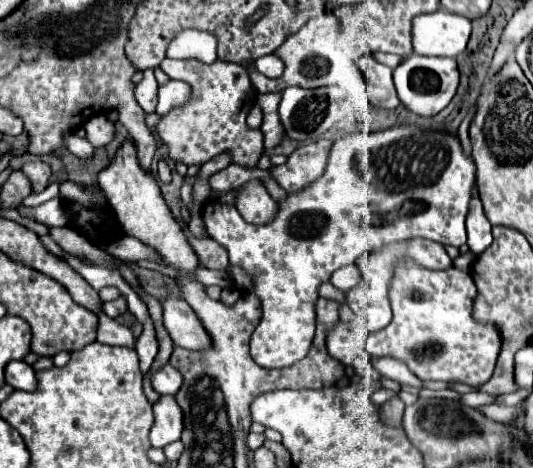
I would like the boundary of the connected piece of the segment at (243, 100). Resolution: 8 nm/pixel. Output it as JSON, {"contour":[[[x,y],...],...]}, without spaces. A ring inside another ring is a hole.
{"contour":[[[165,57],[159,67],[171,79],[187,81],[193,87],[193,97],[187,103],[187,107],[169,111],[165,117],[161,117],[157,125],[161,139],[169,147],[171,159],[191,165],[189,175],[197,175],[201,169],[201,165],[193,163],[205,163],[223,151],[233,153],[233,163],[255,167],[263,151],[263,135],[261,131],[249,129],[245,125],[251,101],[255,101],[255,89],[247,79],[247,71],[243,71],[243,67],[237,63],[215,61],[213,65],[207,65],[197,59],[169,59],[169,57]]]}

